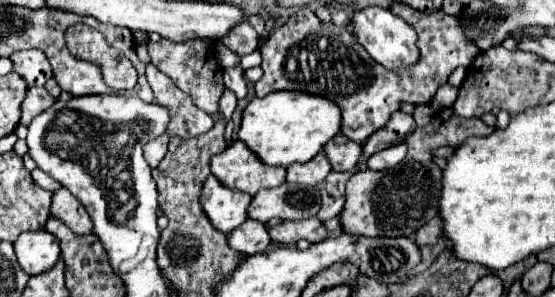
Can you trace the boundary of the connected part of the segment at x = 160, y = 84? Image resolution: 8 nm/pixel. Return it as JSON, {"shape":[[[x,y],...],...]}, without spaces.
{"shape":[[[152,64],[146,66],[146,78],[150,88],[154,90],[154,98],[158,106],[166,108],[170,112],[170,124],[168,134],[178,136],[182,140],[202,136],[214,126],[214,120],[210,114],[198,110],[182,90],[160,70],[156,70]]]}

